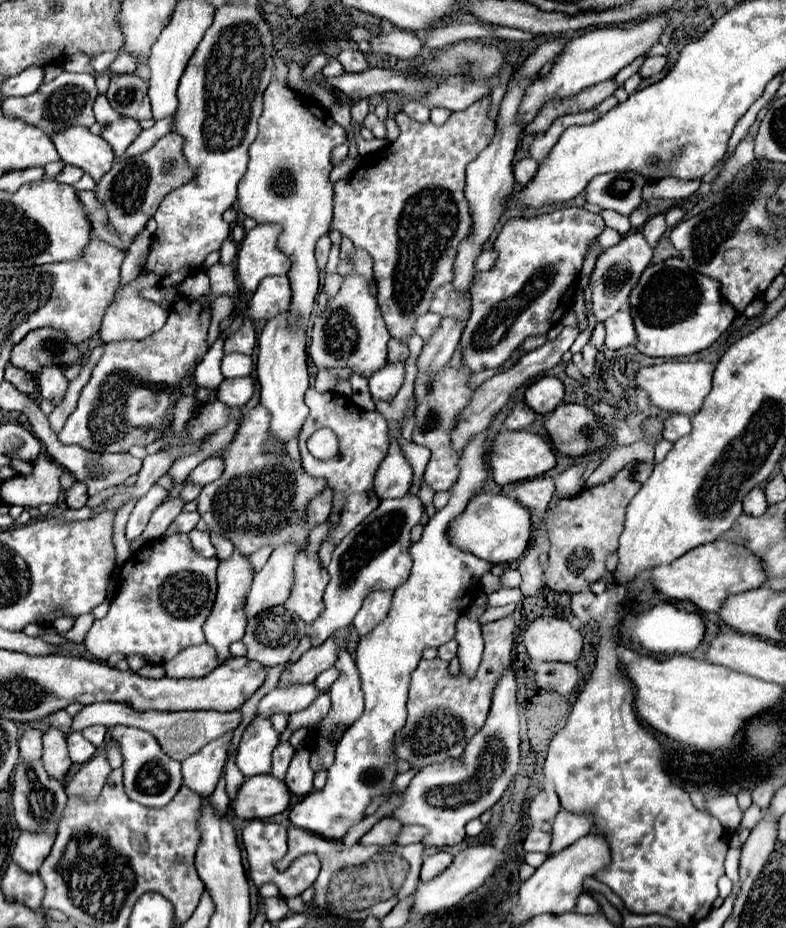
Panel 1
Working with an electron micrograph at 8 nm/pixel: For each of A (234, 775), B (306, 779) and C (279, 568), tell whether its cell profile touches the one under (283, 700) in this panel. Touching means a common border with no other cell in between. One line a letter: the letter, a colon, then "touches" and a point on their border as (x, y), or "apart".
A: apart
B: apart
C: apart

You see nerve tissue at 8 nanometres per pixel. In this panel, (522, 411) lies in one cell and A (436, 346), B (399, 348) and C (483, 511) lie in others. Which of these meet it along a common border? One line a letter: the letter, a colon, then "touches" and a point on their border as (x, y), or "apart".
A: apart
B: apart
C: apart

